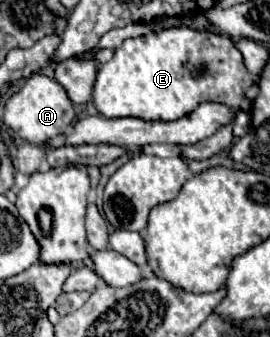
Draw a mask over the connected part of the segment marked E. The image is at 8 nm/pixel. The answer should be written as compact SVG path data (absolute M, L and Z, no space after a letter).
M168 27L164 31L150 31L134 39L126 39L114 57L98 69L94 85L94 105L104 117L140 117L146 121L176 121L194 111L204 101L224 103L234 109L250 111L246 89L254 85L254 75L244 67L242 55L228 35L214 31L196 31L190 27Z

